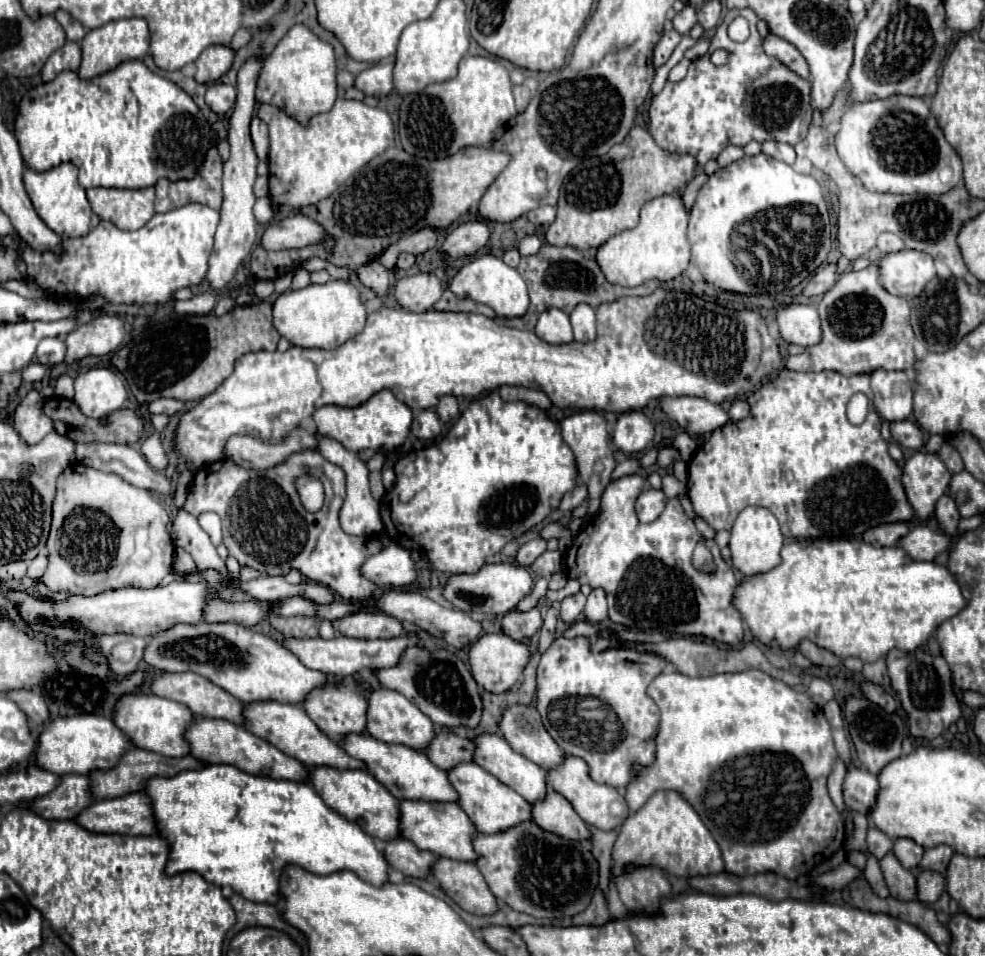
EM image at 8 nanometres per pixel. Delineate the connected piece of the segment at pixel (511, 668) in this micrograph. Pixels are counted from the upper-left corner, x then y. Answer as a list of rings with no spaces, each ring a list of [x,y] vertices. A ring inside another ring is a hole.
[[[487,633],[471,647],[467,657],[469,657],[471,673],[479,683],[479,687],[483,687],[489,693],[503,693],[509,691],[521,679],[523,669],[531,659],[531,649],[525,641],[513,639],[505,633]]]

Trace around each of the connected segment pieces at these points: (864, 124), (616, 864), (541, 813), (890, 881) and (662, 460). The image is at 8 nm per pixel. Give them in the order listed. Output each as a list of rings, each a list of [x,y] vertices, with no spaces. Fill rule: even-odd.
[[[893,95],[889,99],[851,103],[841,117],[835,149],[845,167],[869,191],[941,195],[953,189],[963,175],[959,155],[945,141],[927,103],[919,97]]]
[[[657,791],[621,825],[613,845],[611,873],[621,875],[627,867],[659,867],[669,875],[683,879],[695,875],[717,875],[725,871],[719,845],[693,807],[675,791]]]
[[[549,791],[545,801],[533,805],[533,819],[541,829],[565,839],[591,839],[589,825],[577,815],[573,805],[555,791]]]
[[[893,853],[881,859],[881,871],[885,875],[887,887],[891,897],[901,901],[915,901],[917,899],[917,879],[911,871],[907,871]]]
[[[665,447],[665,449],[659,451],[659,457],[657,457],[657,465],[659,467],[667,467],[673,461],[681,461],[681,453],[675,447]]]

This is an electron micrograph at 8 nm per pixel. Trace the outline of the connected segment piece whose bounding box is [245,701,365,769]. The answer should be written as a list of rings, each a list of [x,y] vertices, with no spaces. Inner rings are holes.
[[[257,701],[249,703],[245,711],[245,729],[255,733],[257,737],[269,741],[279,751],[299,759],[307,767],[333,767],[333,769],[365,769],[365,763],[347,755],[343,747],[331,741],[305,713],[301,705],[283,705],[277,701]]]

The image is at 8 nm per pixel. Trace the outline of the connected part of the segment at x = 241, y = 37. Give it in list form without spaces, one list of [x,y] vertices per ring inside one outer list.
[[[241,27],[237,33],[235,33],[235,37],[233,37],[233,41],[231,41],[231,49],[241,49],[241,47],[245,47],[249,41],[251,41],[251,37],[253,37],[253,33],[247,29],[247,27]]]

